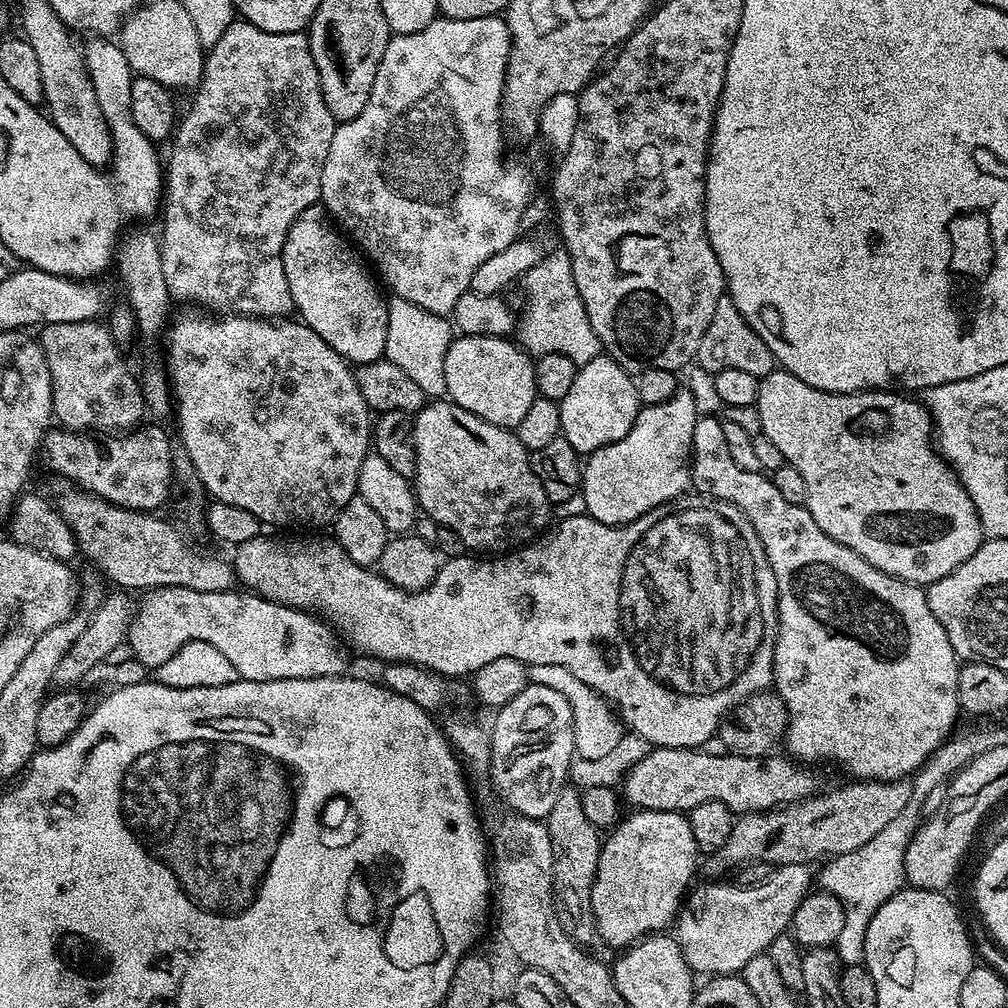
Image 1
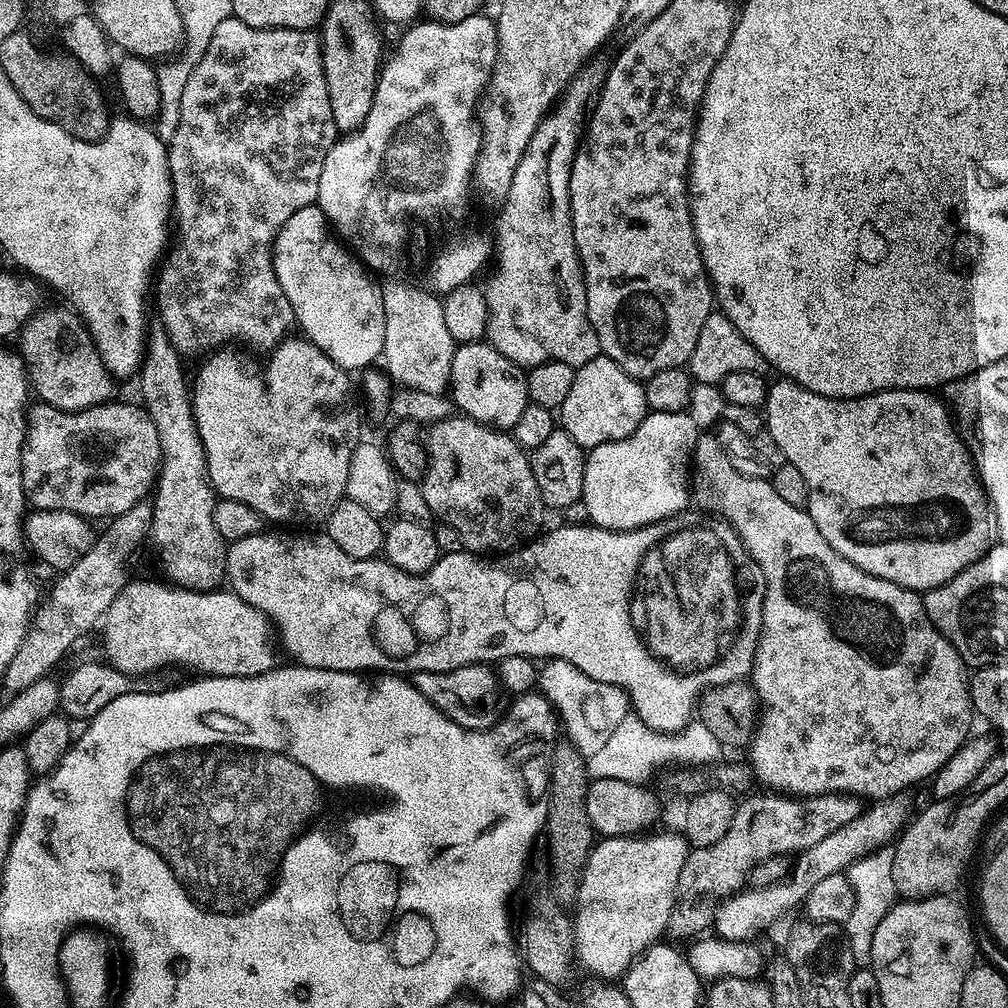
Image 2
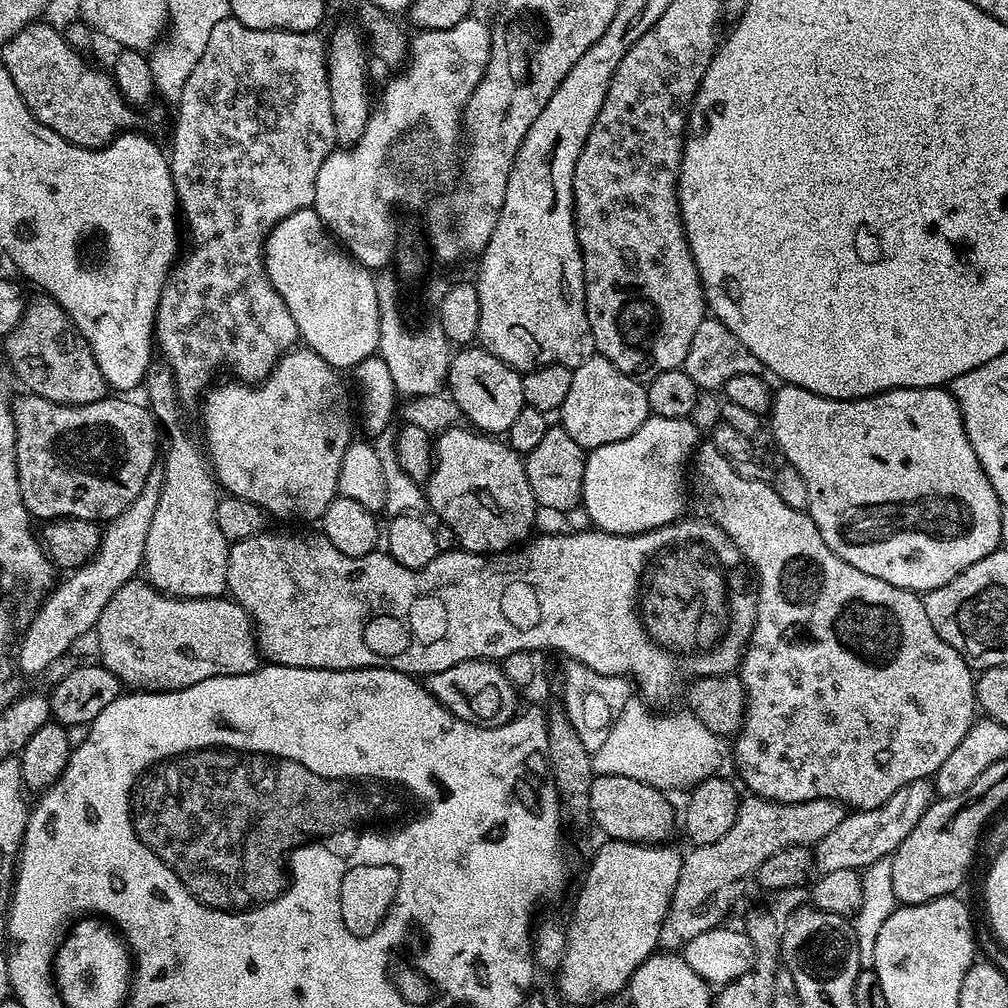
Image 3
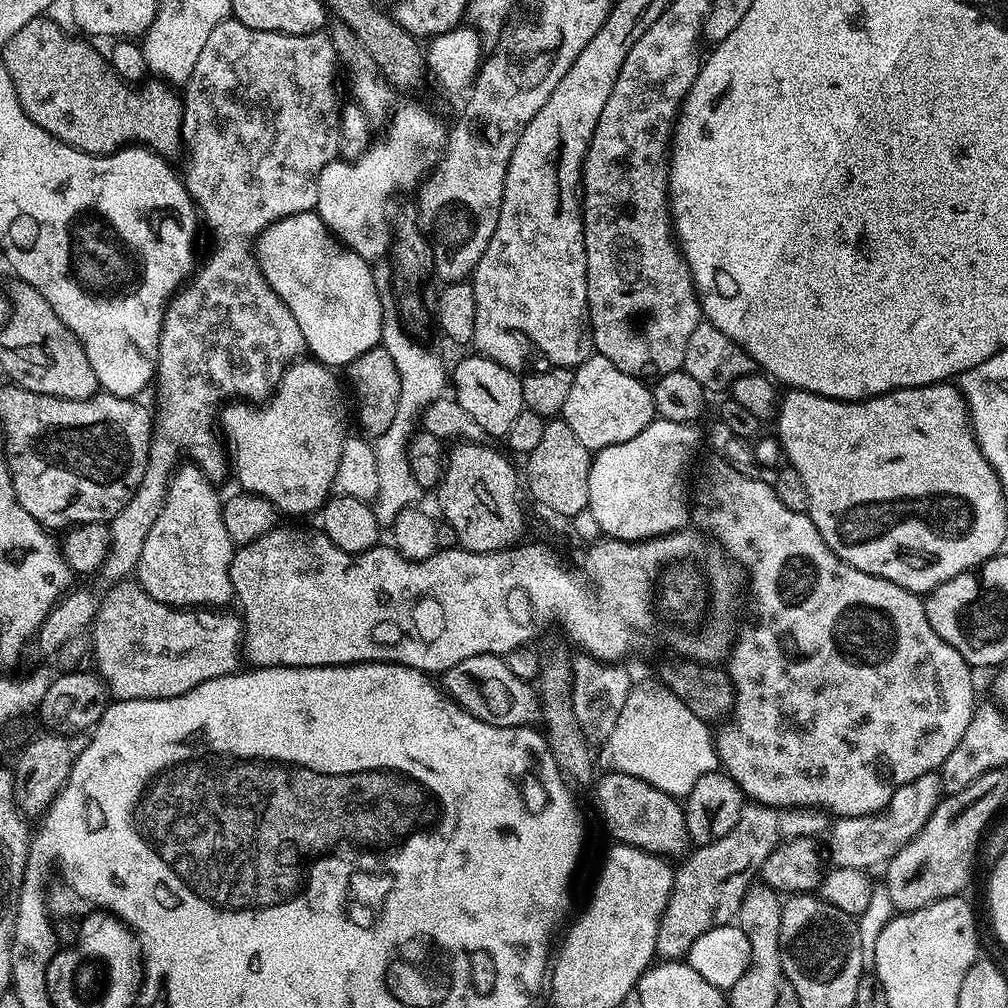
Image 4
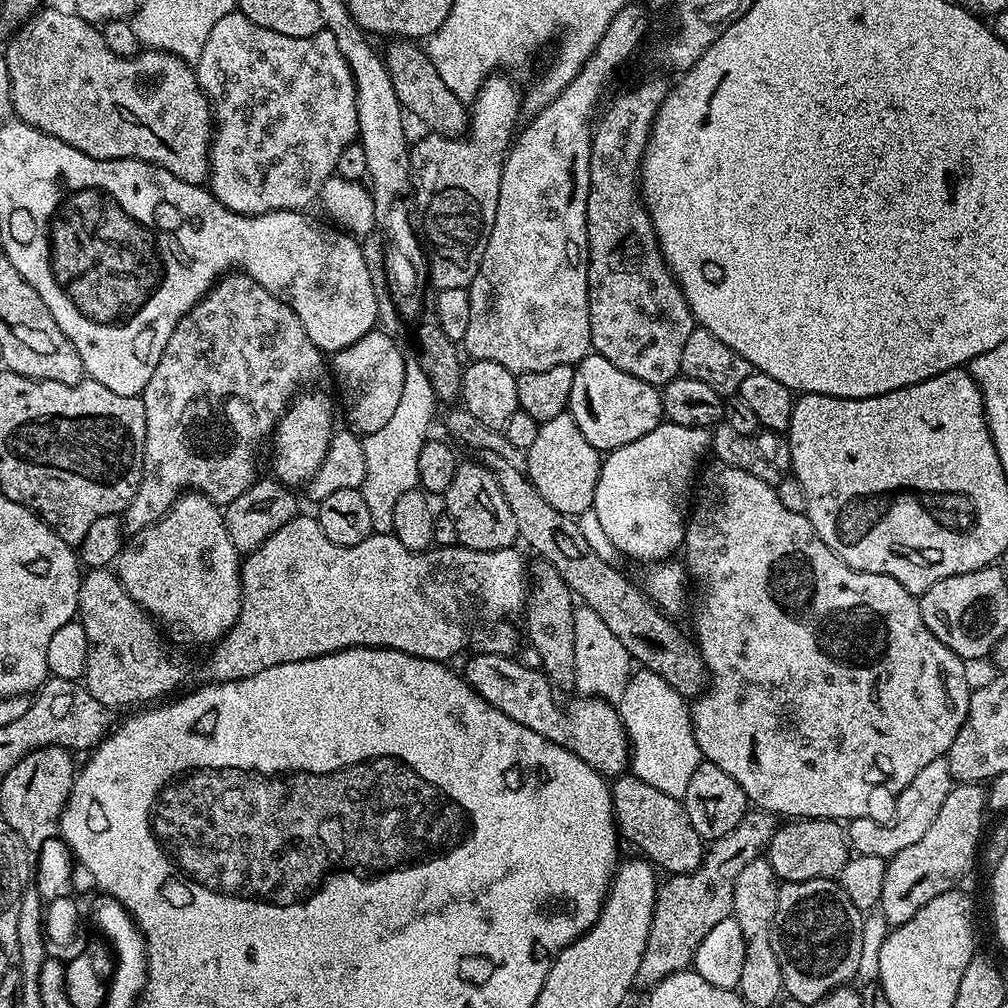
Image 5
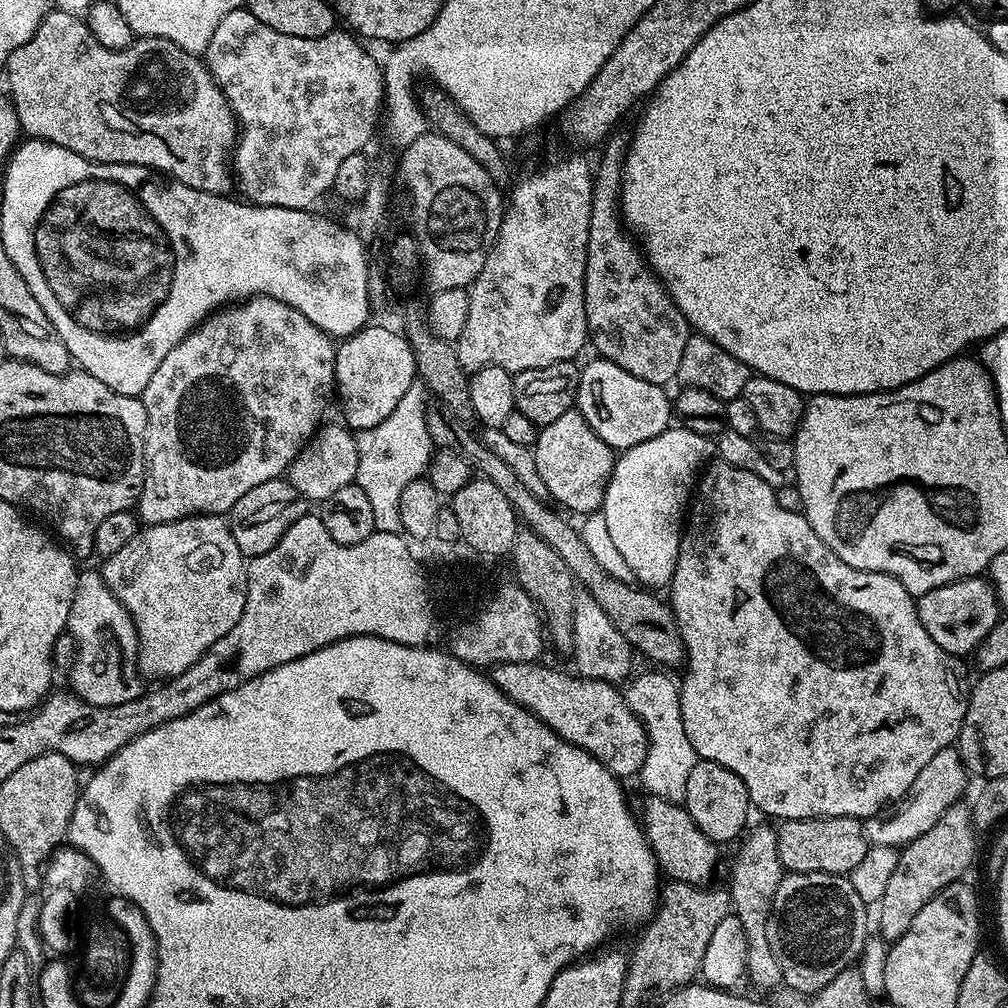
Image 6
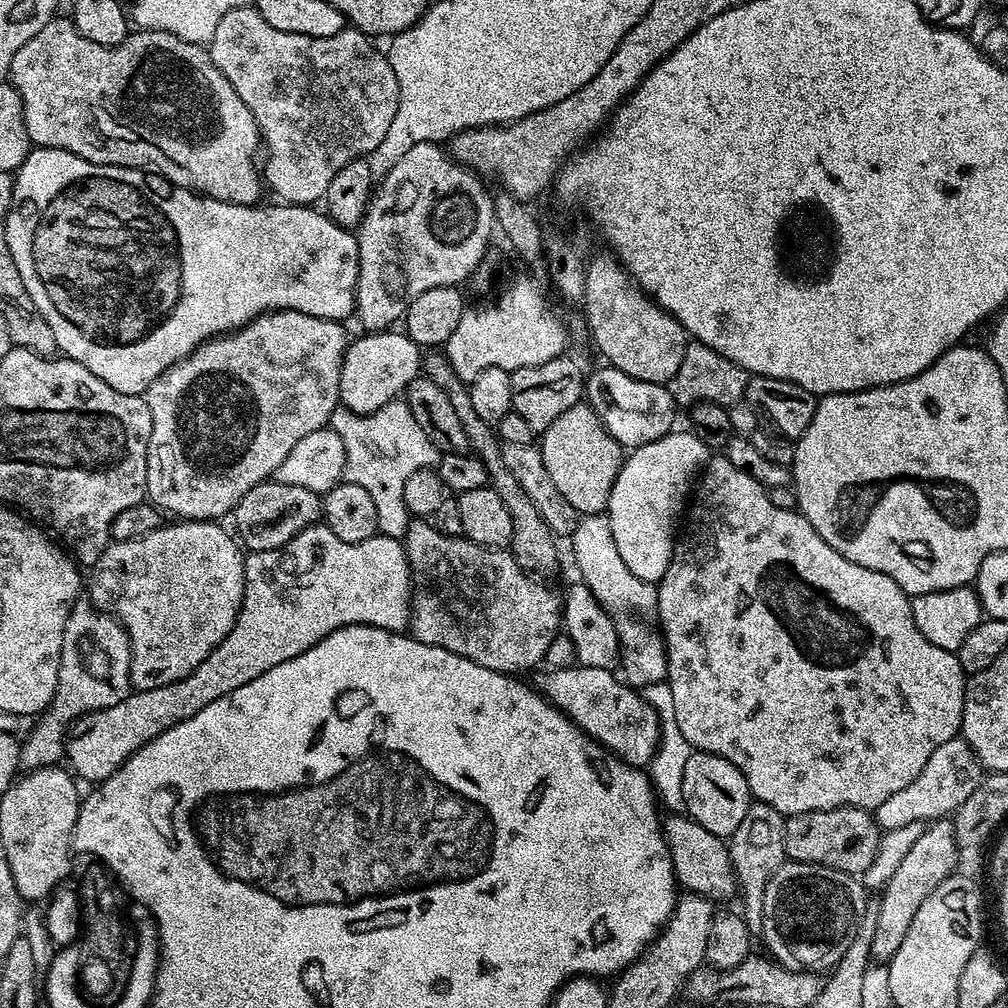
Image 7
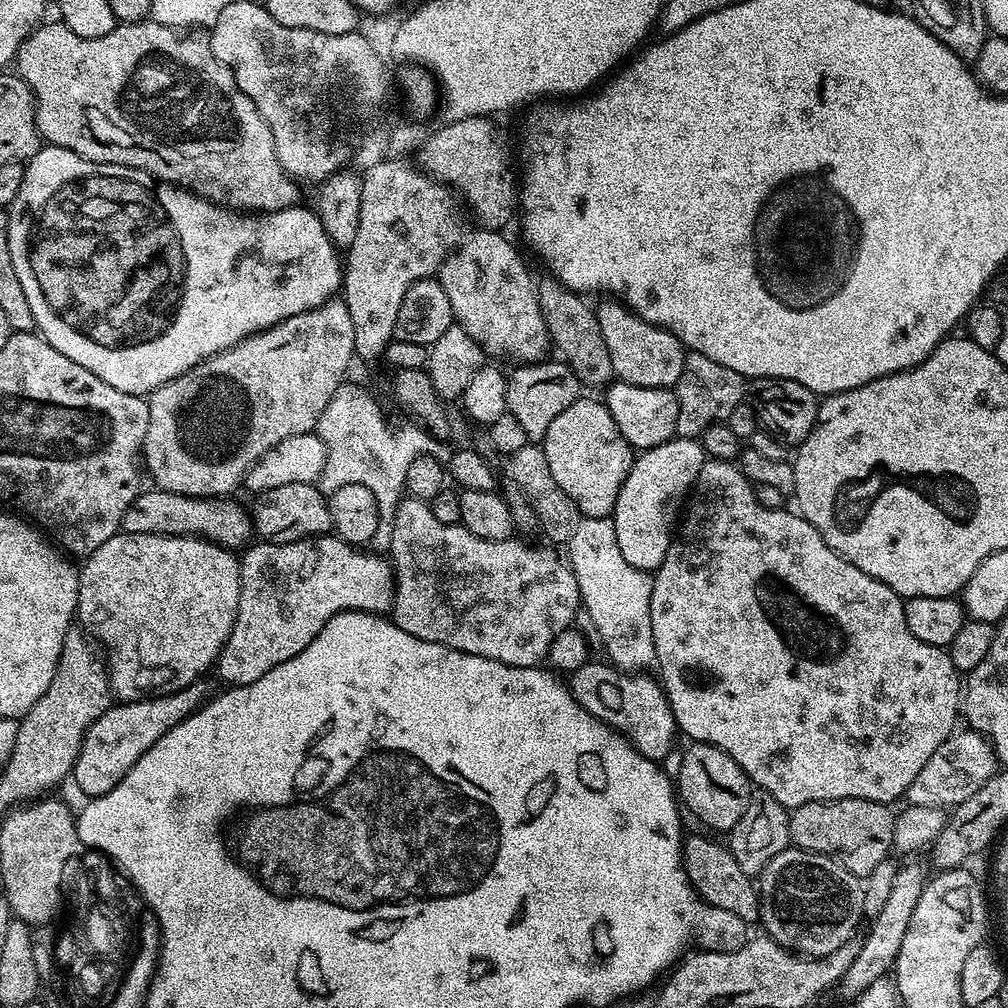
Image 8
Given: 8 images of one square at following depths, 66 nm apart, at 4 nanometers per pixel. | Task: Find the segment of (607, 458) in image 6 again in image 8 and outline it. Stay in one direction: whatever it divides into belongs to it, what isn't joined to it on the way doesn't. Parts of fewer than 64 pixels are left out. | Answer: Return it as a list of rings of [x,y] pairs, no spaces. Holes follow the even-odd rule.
[[[581,398],[566,406],[550,422],[542,447],[554,482],[574,498],[581,517],[602,519],[611,517],[616,508],[618,494],[632,469],[634,449],[622,438],[622,430],[614,426],[607,404],[596,400]]]

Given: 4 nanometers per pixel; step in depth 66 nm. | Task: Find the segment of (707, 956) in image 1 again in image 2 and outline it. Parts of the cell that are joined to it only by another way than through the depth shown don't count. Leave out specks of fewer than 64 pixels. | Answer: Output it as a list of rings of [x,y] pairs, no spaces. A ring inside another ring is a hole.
[[[907,795],[890,796],[887,800],[877,800],[871,805],[872,809],[865,811],[860,819],[848,824],[834,834],[828,834],[818,846],[810,846],[810,850],[799,853],[791,865],[790,871],[783,880],[770,886],[748,888],[719,901],[716,905],[714,921],[715,935],[721,940],[752,942],[759,932],[767,930],[771,924],[776,924],[787,912],[801,907],[804,899],[825,880],[830,874],[844,872],[855,860],[860,860],[876,849],[889,843],[888,839],[895,837],[909,819]]]

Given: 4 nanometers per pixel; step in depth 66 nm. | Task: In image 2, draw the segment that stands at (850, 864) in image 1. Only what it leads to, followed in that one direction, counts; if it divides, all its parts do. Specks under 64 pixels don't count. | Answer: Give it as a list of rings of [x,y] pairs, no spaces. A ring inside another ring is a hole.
[[[883,846],[869,853],[846,869],[846,875],[854,894],[854,910],[850,914],[846,931],[846,943],[853,961],[860,966],[872,963],[872,947],[874,946],[874,930],[878,930],[878,922],[886,918],[893,904],[897,903],[896,891],[896,854],[891,847]]]

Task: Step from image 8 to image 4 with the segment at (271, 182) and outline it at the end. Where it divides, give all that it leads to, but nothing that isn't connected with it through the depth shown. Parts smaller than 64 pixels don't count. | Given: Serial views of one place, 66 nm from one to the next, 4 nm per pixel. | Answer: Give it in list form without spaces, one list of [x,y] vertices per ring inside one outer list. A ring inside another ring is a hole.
[[[47,15],[34,18],[30,22],[26,22],[26,26],[22,26],[22,30],[18,30],[18,34],[14,34],[14,38],[10,38],[2,45],[2,62],[6,66],[6,70],[10,74],[10,78],[14,82],[14,90],[18,94],[18,102],[22,106],[22,110],[30,117],[35,124],[42,126],[42,130],[46,130],[54,138],[58,138],[62,143],[68,144],[71,148],[77,148],[80,152],[89,152],[91,156],[107,156],[111,153],[120,151],[121,148],[127,148],[129,146],[139,146],[141,148],[150,148],[158,156],[165,158],[171,157],[171,152],[182,148],[182,121],[184,118],[184,105],[181,97],[176,96],[171,87],[167,83],[161,82],[159,79],[152,78],[147,82],[141,83],[139,86],[133,86],[119,76],[114,71],[110,63],[109,57],[104,56],[95,48],[95,43],[89,42],[87,39],[81,38],[79,35],[67,36],[54,21],[48,20]]]

